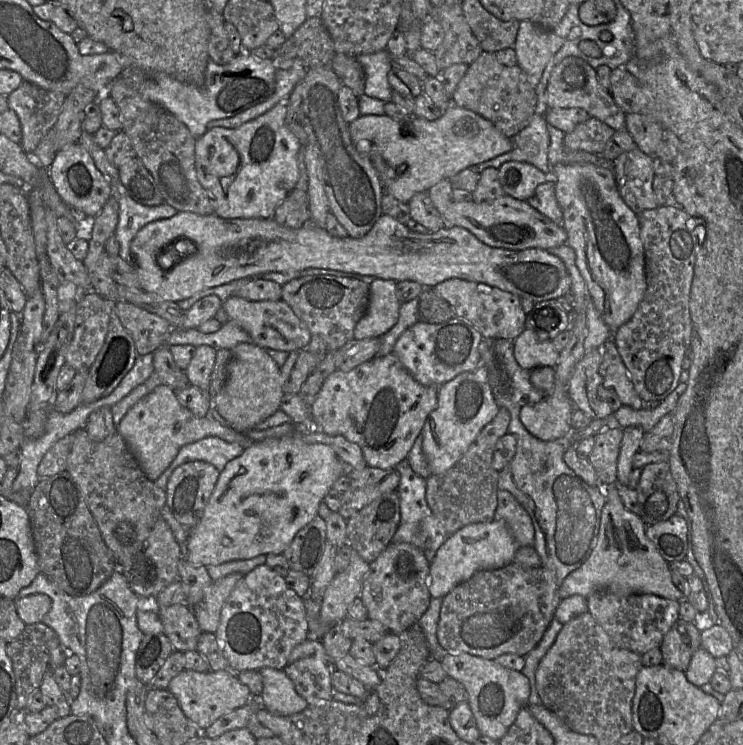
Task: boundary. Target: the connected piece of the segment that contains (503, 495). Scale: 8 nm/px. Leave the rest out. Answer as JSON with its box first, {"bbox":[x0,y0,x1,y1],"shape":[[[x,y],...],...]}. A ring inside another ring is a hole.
{"bbox":[494,490,535,547],"shape":[[[498,490],[494,519],[506,524],[518,547],[533,547],[535,532],[532,520],[527,511],[507,490]]]}

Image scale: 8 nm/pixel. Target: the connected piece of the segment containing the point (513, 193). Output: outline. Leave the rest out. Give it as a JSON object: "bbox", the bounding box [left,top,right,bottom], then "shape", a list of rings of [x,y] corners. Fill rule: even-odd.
{"bbox":[498,162,551,201],"shape":[[[505,162],[498,168],[498,180],[505,195],[526,201],[536,187],[551,179],[548,175],[527,162]]]}

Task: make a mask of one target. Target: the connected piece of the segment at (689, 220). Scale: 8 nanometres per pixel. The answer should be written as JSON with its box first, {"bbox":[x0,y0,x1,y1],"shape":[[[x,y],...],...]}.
{"bbox":[612,206,706,401],"shape":[[[659,206],[638,215],[640,238],[645,253],[647,288],[633,316],[612,335],[612,340],[621,356],[638,395],[644,400],[662,401],[675,390],[683,370],[682,361],[690,347],[692,323],[689,299],[694,266],[706,230],[702,220],[691,217],[680,206]]]}

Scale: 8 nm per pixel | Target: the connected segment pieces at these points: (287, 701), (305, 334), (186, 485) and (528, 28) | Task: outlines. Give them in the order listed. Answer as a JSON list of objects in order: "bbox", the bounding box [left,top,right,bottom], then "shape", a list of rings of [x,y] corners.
[{"bbox":[259,668,309,716],"shape":[[[262,668],[259,670],[263,680],[263,690],[259,697],[260,702],[270,713],[287,716],[302,712],[309,705],[295,690],[295,687],[289,677],[283,670],[274,668]]]},{"bbox":[222,295,310,353],"shape":[[[232,295],[223,301],[222,306],[228,314],[228,319],[238,323],[250,335],[252,342],[263,349],[290,353],[306,348],[310,342],[309,329],[282,299],[249,301]]]},{"bbox":[166,461,220,531],"shape":[[[204,461],[178,466],[171,474],[166,492],[166,506],[188,531],[199,523],[214,491],[220,471]]]},{"bbox":[513,21,563,89],"shape":[[[520,21],[513,49],[517,65],[526,73],[528,82],[535,89],[547,63],[560,50],[563,38],[553,30],[543,29],[532,21]]]}]

